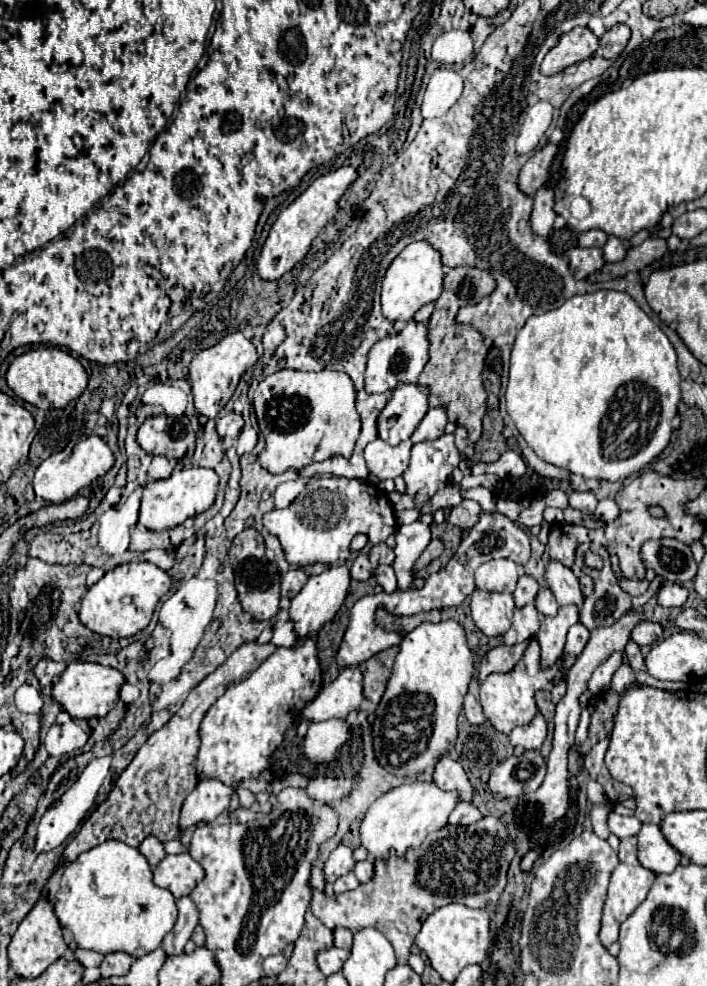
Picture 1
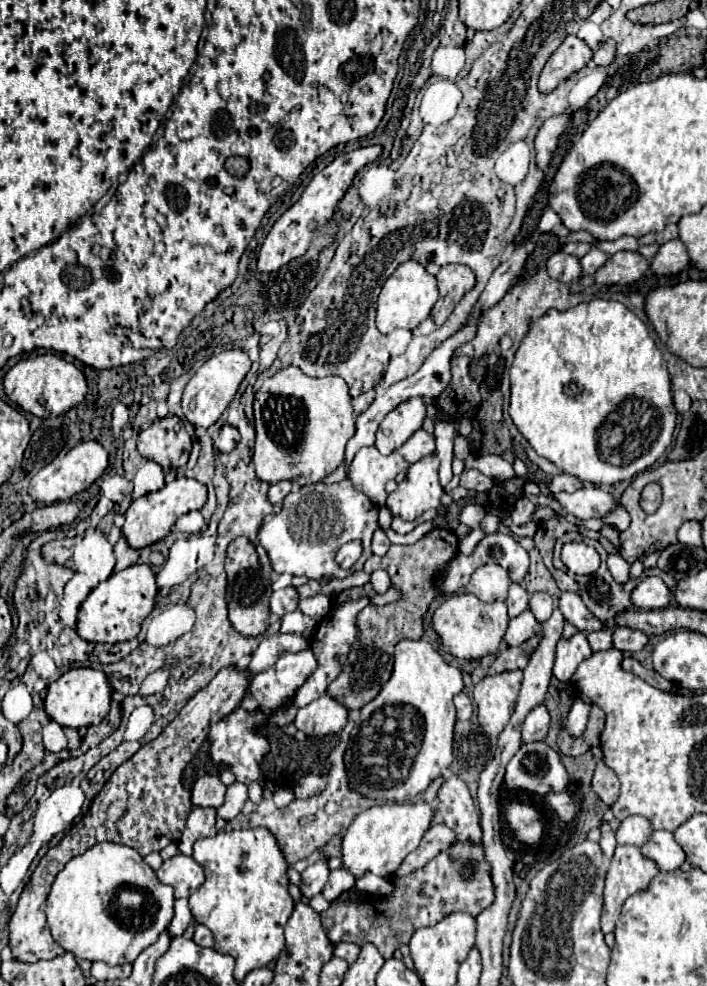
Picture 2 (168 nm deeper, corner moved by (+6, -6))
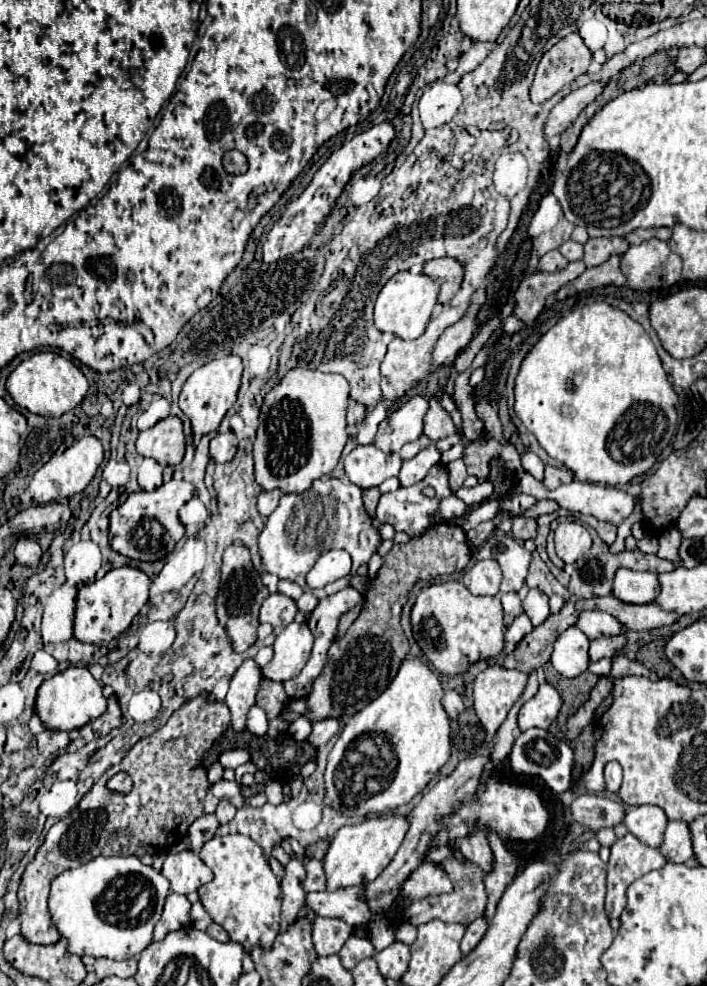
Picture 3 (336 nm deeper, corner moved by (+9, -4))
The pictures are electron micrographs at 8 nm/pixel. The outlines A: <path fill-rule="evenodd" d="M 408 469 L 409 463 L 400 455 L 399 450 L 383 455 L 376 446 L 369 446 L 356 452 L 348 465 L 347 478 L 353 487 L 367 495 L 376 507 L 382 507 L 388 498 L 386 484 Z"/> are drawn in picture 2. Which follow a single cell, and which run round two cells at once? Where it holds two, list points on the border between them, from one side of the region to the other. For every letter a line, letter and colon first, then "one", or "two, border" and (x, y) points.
A: one

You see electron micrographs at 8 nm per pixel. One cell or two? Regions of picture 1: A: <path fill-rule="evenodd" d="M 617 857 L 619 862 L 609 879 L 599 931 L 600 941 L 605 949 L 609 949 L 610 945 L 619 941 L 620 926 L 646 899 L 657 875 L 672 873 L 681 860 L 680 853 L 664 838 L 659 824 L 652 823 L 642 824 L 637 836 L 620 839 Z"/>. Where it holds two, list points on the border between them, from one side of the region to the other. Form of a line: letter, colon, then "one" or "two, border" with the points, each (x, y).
A: two, border (637, 836), (637, 860), (644, 867), (657, 874)

